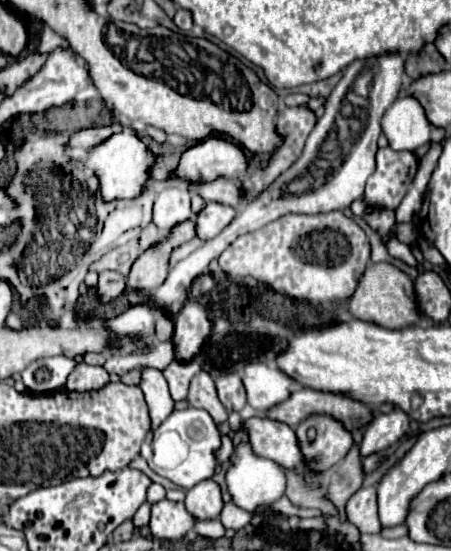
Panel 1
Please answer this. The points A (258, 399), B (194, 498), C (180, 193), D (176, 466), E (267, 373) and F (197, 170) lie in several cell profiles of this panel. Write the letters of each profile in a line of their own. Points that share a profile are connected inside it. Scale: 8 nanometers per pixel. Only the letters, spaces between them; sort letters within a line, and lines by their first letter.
A E
B
C
D
F

